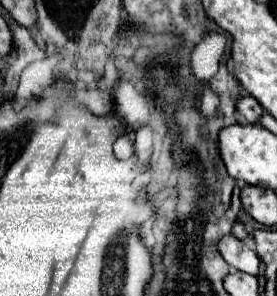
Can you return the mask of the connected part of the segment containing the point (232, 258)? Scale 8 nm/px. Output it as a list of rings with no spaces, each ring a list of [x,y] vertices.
[[[252,235],[244,240],[237,240],[235,236],[227,236],[223,238],[223,242],[219,242],[219,252],[223,254],[225,262],[229,262],[233,268],[251,276],[259,274],[259,256],[255,248]]]

